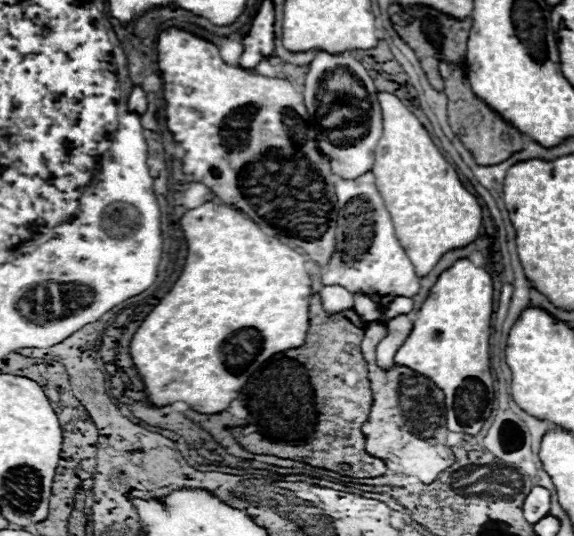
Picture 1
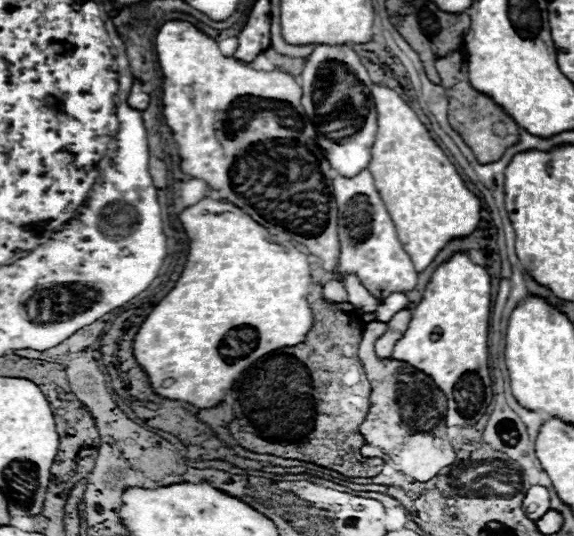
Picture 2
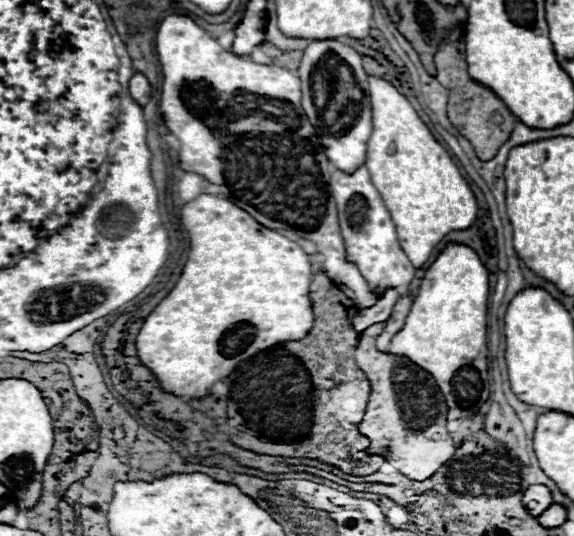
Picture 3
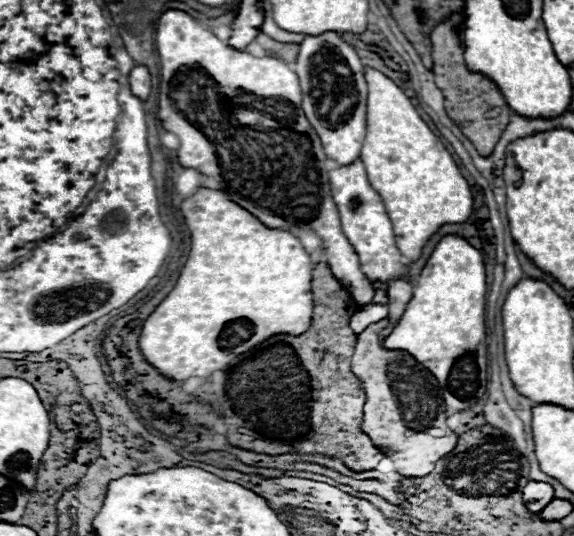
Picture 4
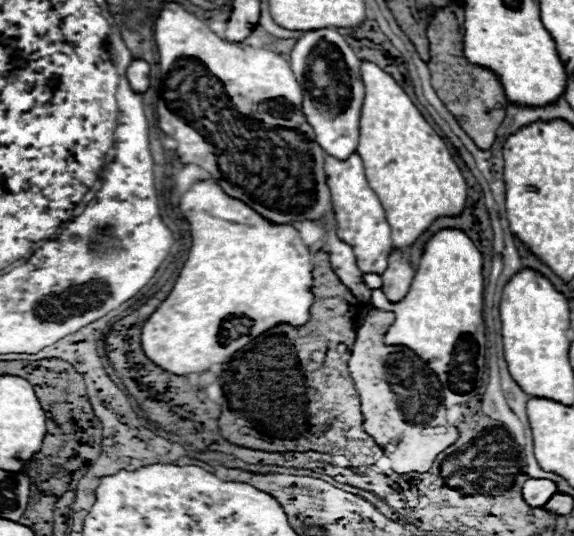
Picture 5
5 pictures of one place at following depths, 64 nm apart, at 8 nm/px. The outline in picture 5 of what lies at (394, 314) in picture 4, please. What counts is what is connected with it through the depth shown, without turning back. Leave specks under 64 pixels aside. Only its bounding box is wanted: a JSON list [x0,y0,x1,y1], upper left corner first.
[382,250,414,302]

